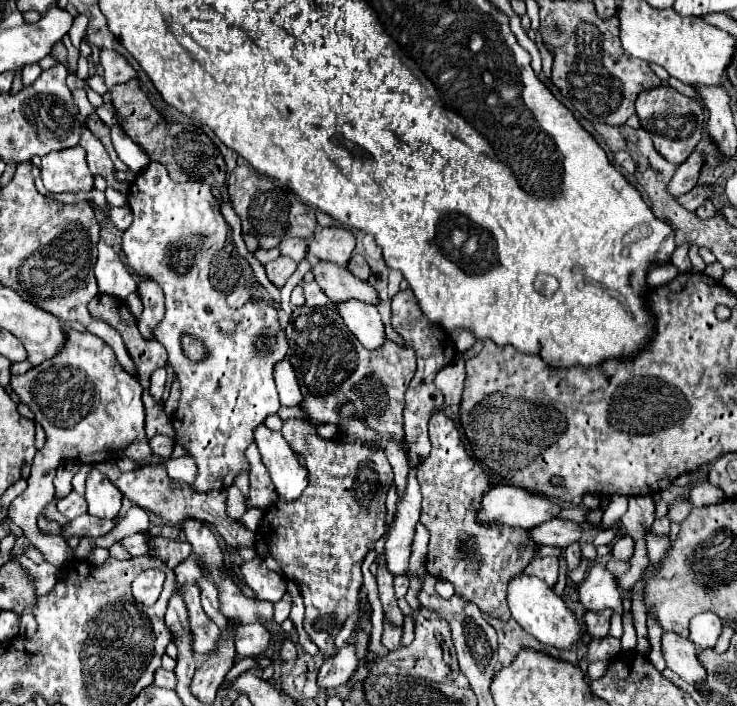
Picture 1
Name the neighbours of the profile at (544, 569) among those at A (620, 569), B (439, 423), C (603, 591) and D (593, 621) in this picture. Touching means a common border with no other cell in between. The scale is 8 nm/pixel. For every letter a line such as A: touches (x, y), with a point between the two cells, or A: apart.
A: apart
B: touches (528, 564)
C: apart
D: apart

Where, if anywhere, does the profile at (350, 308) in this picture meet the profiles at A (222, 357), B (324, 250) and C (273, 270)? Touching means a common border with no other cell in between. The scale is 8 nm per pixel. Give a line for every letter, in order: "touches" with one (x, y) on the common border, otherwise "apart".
A: apart
B: apart
C: apart

